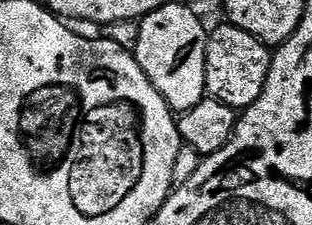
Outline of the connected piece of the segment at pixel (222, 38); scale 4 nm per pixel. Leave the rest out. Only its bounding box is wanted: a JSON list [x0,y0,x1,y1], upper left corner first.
[206,24,271,111]

